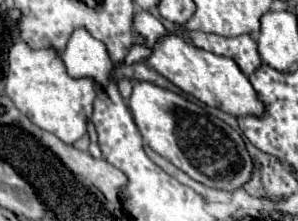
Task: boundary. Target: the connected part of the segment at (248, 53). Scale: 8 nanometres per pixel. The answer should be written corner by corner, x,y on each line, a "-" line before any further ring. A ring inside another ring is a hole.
186,29
184,39
198,49
236,59
236,65
242,69
244,75
252,75
262,65
258,49
256,49
256,41
250,35
226,39
226,37
218,37
218,35
212,35
212,33

